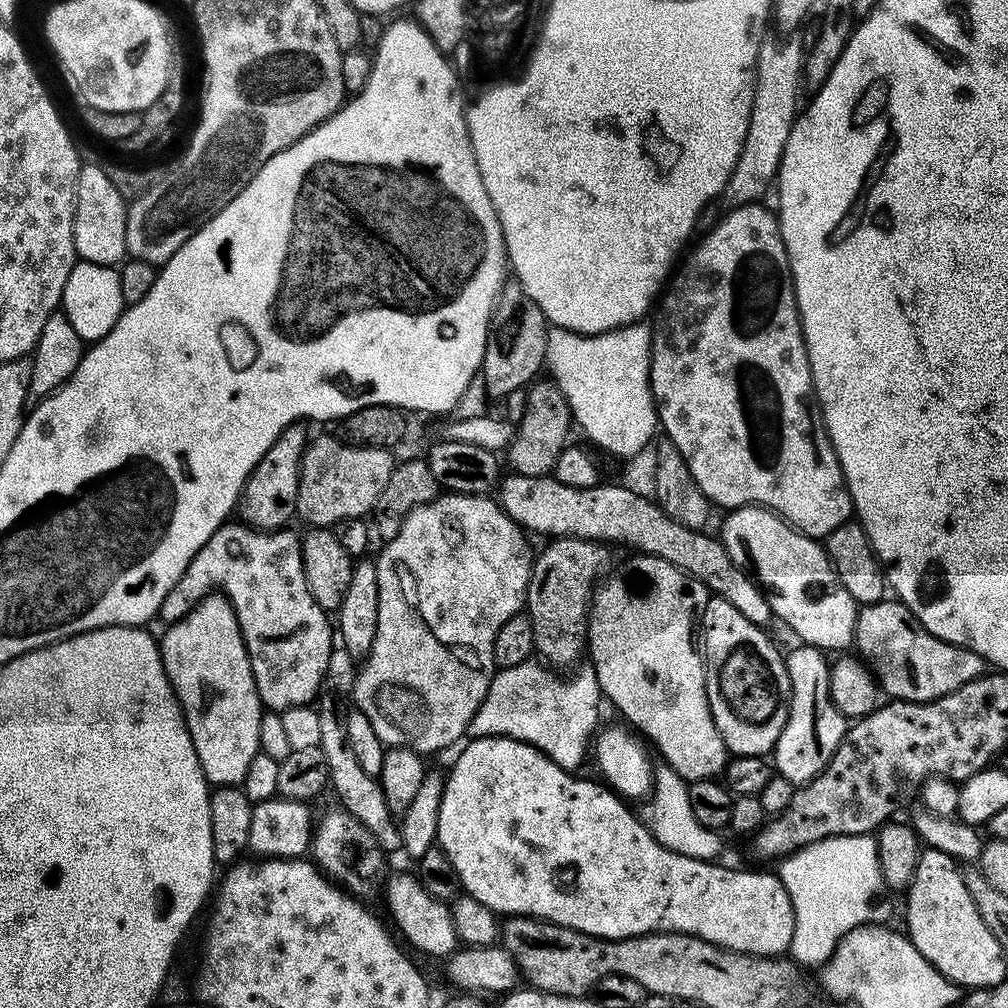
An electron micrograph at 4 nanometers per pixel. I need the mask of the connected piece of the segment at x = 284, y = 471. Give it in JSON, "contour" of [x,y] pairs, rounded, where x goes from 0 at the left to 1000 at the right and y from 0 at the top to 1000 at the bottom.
{"contour":[[[295,419],[290,421],[284,428],[274,436],[272,442],[268,442],[268,446],[264,446],[264,450],[260,450],[260,454],[256,458],[256,462],[252,462],[250,471],[246,477],[242,479],[242,486],[238,489],[237,507],[242,507],[244,519],[247,524],[255,526],[278,526],[283,523],[282,520],[286,515],[294,512],[294,495],[296,494],[296,474],[298,473],[298,459],[300,458],[300,450],[304,443],[304,432],[302,433],[301,420]]]}

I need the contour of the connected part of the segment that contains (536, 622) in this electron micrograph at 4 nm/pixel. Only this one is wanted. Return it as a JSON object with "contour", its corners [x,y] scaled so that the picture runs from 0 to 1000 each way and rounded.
{"contour":[[[569,532],[548,534],[541,540],[544,541],[536,549],[531,549],[528,558],[522,610],[524,616],[530,621],[531,650],[541,660],[547,661],[549,664],[563,665],[572,658],[570,655],[574,651],[578,652],[580,650],[583,637],[583,605],[587,597],[587,589],[593,576],[604,566],[602,563],[607,560],[607,552],[603,549],[605,544],[602,539],[575,536]]]}

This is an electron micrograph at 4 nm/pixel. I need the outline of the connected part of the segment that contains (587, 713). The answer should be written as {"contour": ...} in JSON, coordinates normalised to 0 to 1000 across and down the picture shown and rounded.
{"contour":[[[531,654],[495,664],[482,685],[482,692],[466,712],[463,729],[469,734],[483,730],[517,734],[541,746],[555,762],[574,763],[571,761],[579,754],[579,741],[584,741],[592,725],[597,699],[591,667],[585,661],[574,663],[561,675]]]}

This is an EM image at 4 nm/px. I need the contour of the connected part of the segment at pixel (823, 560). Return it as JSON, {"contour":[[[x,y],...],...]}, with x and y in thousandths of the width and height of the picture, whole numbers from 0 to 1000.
{"contour":[[[739,502],[723,507],[722,512],[718,516],[718,532],[716,531],[716,539],[718,545],[724,550],[724,554],[729,558],[732,563],[739,565],[744,565],[745,570],[748,572],[751,579],[758,584],[764,601],[766,602],[766,610],[771,616],[779,615],[780,618],[786,622],[786,627],[791,631],[791,636],[797,637],[799,640],[814,645],[822,645],[821,643],[835,643],[831,645],[837,645],[837,643],[846,638],[849,633],[849,608],[851,606],[851,600],[847,593],[843,593],[843,589],[839,585],[839,581],[835,581],[835,577],[831,573],[831,569],[826,565],[825,560],[821,556],[821,550],[817,546],[816,539],[811,538],[807,533],[798,531],[797,528],[791,528],[781,516],[775,516],[769,508],[755,504],[753,502]]]}

